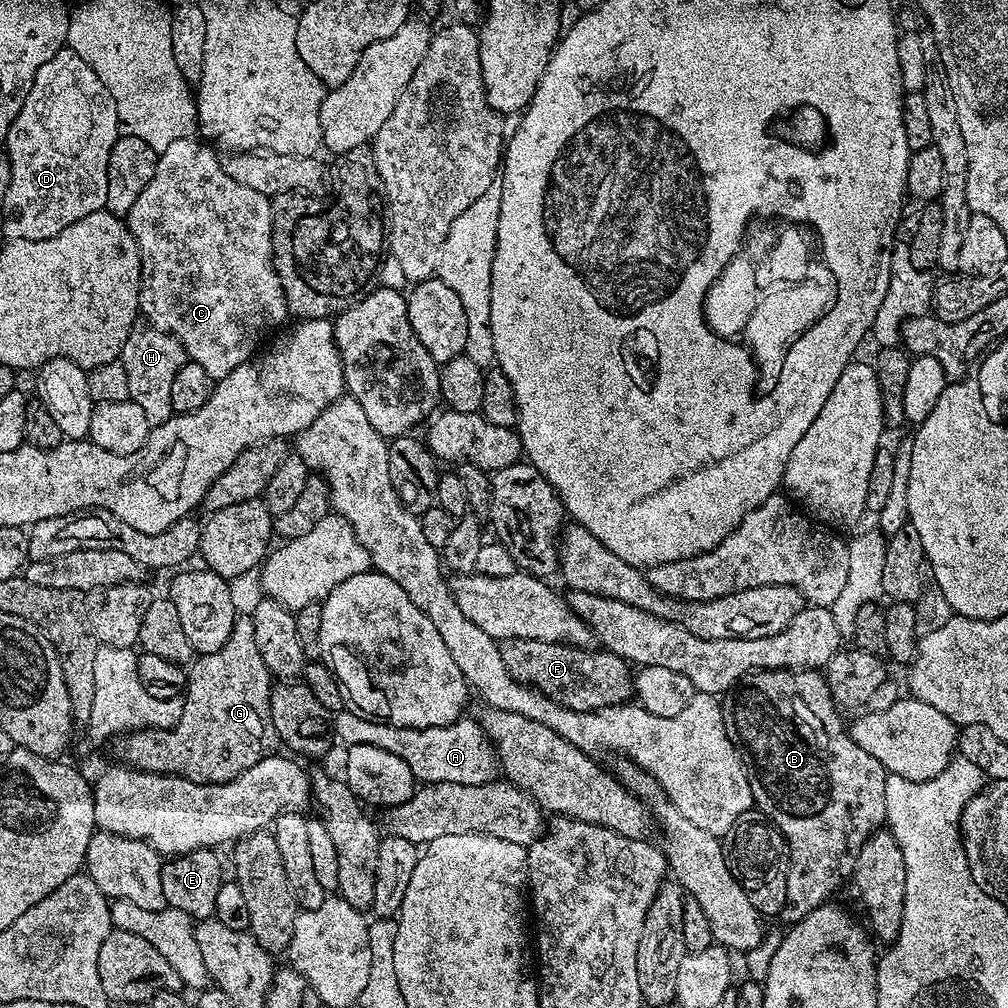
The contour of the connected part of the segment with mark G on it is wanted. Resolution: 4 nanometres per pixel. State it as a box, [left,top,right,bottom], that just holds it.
[119,614,278,784]

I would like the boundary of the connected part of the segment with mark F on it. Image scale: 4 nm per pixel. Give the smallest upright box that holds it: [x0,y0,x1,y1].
[500,638,634,712]

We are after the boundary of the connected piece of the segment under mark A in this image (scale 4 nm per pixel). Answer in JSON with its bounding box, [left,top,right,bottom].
[334,710,498,786]

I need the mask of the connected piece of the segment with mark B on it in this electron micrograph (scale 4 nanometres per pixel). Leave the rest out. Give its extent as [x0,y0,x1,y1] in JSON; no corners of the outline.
[723,670,886,925]

